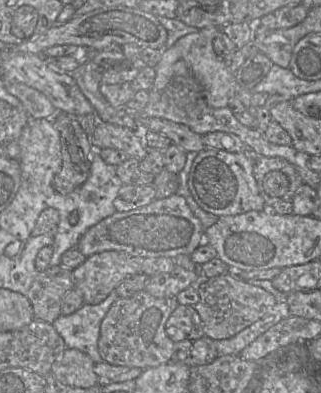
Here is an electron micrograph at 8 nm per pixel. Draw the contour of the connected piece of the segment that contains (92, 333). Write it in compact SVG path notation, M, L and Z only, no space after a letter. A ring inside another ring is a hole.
M113 291L97 305L83 304L71 315L60 315L52 325L63 338L67 348L87 354L95 364L103 362L98 351L100 325L112 304L118 299L118 295Z

